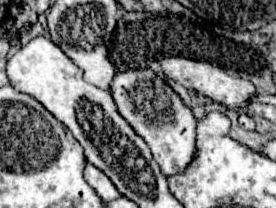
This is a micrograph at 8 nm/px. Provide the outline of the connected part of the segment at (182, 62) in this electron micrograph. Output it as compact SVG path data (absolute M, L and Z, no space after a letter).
M165 57L159 63L161 63L161 69L163 69L167 79L175 79L181 85L185 85L187 89L193 89L193 91L197 91L197 93L201 93L201 95L205 95L213 101L219 101L225 107L233 107L233 109L247 107L249 99L255 95L255 85L251 81L227 75L221 67L215 67L211 63L193 61L193 59L187 59L187 57Z

